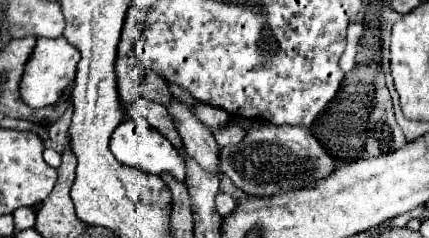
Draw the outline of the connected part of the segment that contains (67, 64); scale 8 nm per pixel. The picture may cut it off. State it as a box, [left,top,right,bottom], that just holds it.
[20,38,80,108]

